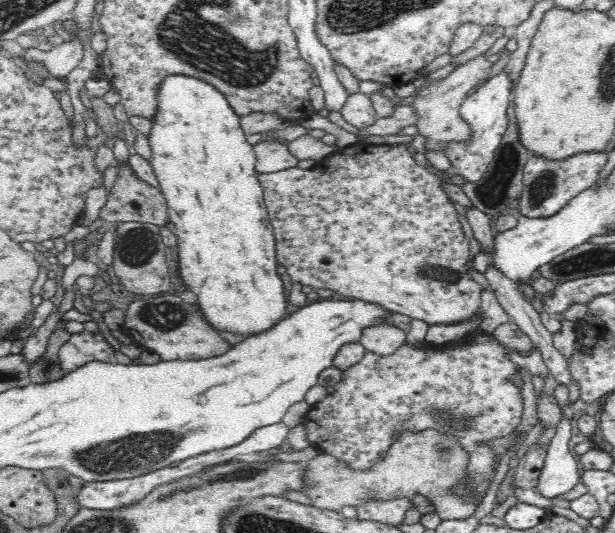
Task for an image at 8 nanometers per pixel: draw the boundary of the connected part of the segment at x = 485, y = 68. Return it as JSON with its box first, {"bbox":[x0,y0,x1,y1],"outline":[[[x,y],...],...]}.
{"bbox":[409,52,492,154],"outline":[[[479,52],[475,58],[456,66],[453,71],[441,79],[430,80],[419,74],[411,81],[415,89],[413,101],[409,103],[416,115],[416,123],[413,126],[418,130],[417,135],[424,137],[426,152],[435,151],[435,153],[446,154],[450,143],[470,143],[472,141],[470,126],[460,115],[460,107],[464,99],[490,77],[492,60],[489,56],[480,56]]]}

